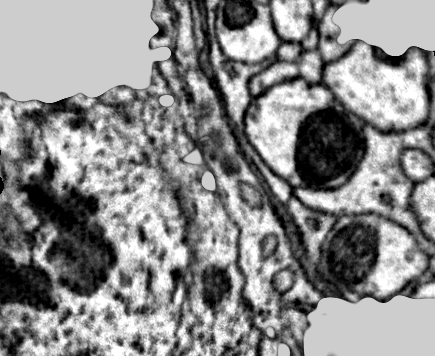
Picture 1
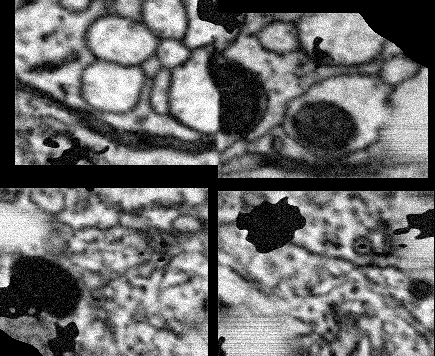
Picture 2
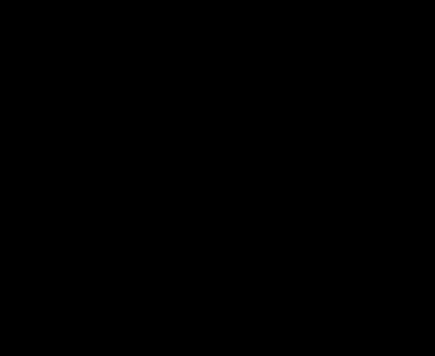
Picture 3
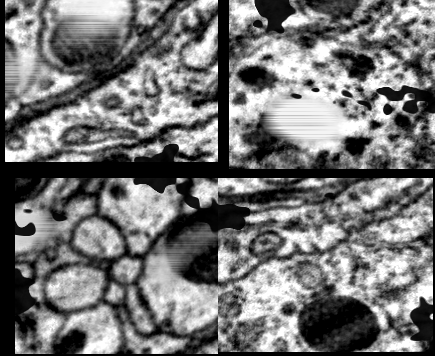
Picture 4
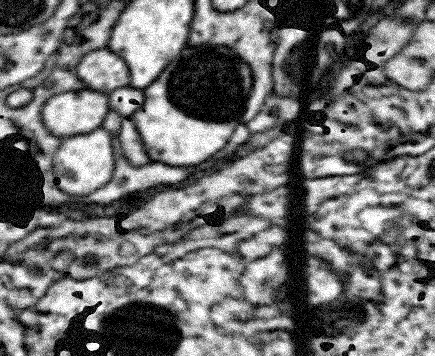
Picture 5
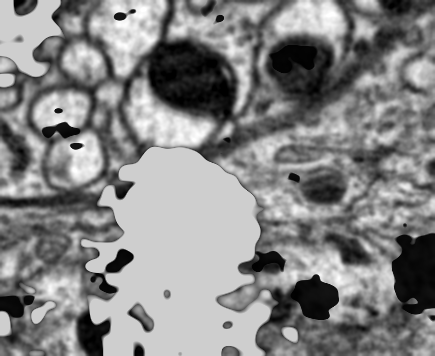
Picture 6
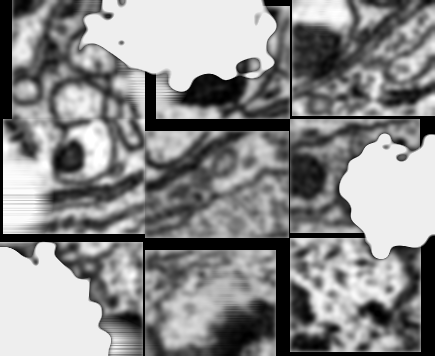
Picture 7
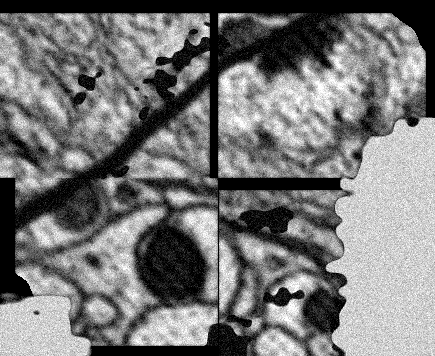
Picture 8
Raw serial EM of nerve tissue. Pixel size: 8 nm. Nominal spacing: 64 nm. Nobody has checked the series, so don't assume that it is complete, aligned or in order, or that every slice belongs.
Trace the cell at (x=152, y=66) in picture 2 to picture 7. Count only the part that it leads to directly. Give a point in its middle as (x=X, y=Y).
(x=112, y=108)

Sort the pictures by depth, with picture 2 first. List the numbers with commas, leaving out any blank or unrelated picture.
2, 5, 6, 4, 7, 1, 8

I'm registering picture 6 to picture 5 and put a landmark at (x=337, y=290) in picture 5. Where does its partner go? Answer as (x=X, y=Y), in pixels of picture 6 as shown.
(x=371, y=285)

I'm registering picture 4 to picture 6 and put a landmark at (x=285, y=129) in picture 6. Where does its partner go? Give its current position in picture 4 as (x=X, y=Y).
(x=70, y=109)

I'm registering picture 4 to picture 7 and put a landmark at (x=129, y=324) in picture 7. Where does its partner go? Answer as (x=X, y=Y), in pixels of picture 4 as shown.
(x=345, y=309)

